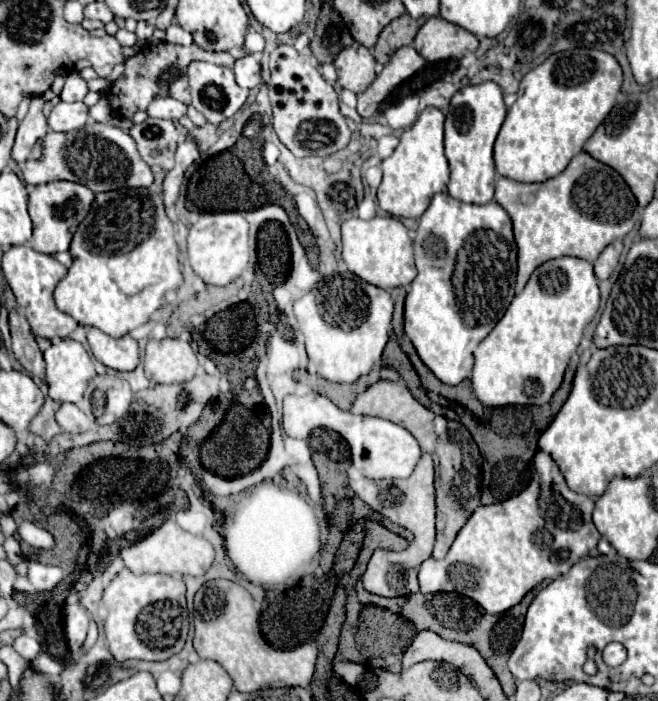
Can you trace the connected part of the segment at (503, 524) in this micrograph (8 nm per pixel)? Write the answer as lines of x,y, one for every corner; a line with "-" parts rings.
538,452
534,464
540,464
538,482
542,484
542,496
520,502
514,496
498,504
478,506
458,532
448,556
422,562
418,572
422,594
458,592
480,602
488,614
503,614
542,580
564,574
596,548
600,534
592,524
594,500
572,492
566,482
544,486
544,472
560,472
546,452

